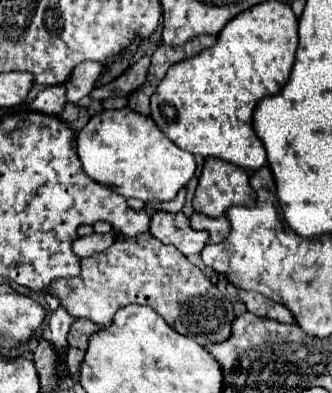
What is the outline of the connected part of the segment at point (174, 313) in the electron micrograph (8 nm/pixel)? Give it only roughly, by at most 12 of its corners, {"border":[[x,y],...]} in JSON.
{"border":[[118,234],[44,288],[108,326],[154,308],[200,346],[230,338],[230,300],[174,246]]}

